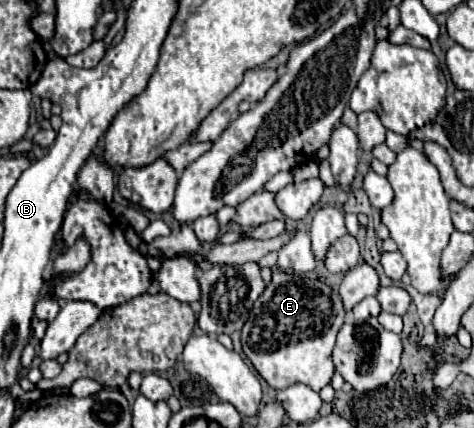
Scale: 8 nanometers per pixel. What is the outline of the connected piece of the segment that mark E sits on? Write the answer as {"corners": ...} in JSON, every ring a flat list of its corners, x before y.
{"corners":[[272,271,272,281,256,299,250,317,242,327,242,349,272,389,280,391,292,383,304,383,310,389,320,391,334,375,332,347,344,317,346,313,338,293,322,281]]}

